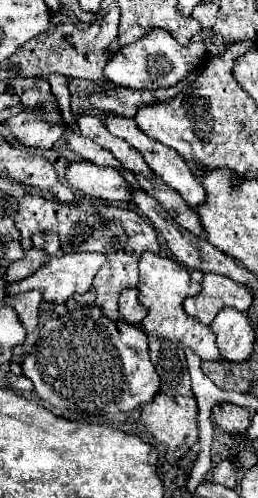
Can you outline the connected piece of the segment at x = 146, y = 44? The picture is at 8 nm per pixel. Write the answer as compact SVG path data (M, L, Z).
M149 29L141 39L121 47L105 65L103 75L107 81L119 87L129 89L165 89L177 85L181 79L185 79L191 71L195 71L203 63L205 49L201 43L191 45L179 45L165 29Z

